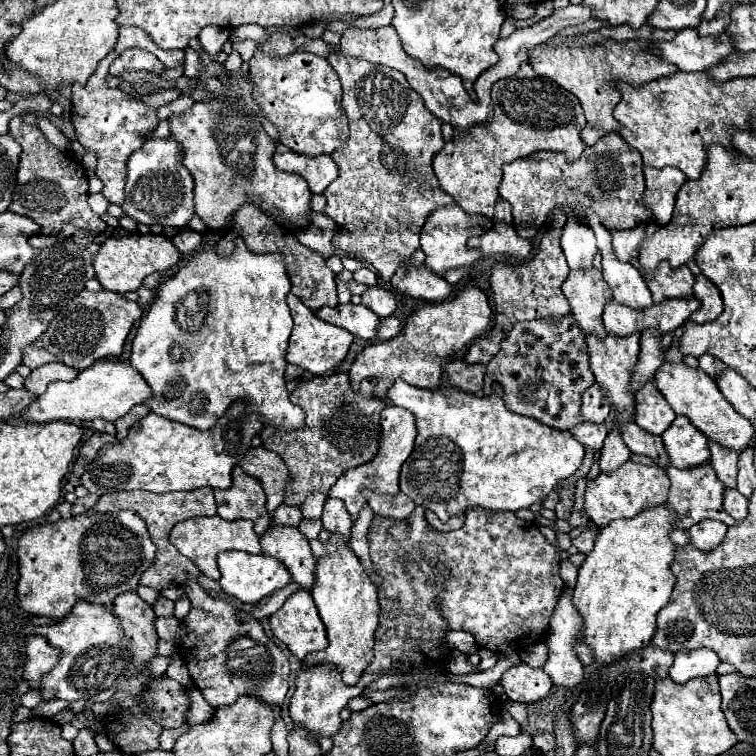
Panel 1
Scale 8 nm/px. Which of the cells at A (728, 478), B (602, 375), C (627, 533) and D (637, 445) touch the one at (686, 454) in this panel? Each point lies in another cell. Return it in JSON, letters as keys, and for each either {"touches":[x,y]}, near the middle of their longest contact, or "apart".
{"A":{"touches":[709,450]},"B":"apart","C":"apart","D":{"touches":[666,449]}}

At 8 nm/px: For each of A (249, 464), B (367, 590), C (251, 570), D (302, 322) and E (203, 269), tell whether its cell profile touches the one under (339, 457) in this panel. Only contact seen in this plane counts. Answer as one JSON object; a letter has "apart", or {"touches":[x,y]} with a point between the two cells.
{"A":{"touches":[286,467]},"B":"apart","C":"apart","D":{"touches":[323,374]},"E":{"touches":[291,429]}}

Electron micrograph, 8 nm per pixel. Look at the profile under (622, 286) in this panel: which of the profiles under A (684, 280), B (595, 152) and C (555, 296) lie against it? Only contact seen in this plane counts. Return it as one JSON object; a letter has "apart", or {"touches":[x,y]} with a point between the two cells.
{"A":{"touches":[648,288]},"B":{"touches":[599,219]},"C":"apart"}

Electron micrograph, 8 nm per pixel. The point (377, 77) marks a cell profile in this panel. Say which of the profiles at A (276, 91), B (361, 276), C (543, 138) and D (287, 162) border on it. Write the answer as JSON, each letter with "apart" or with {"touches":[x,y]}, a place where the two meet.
{"A":{"touches":[340,83]},"B":{"touches":[373,269]},"C":{"touches":[436,176]},"D":{"touches":[337,172]}}

